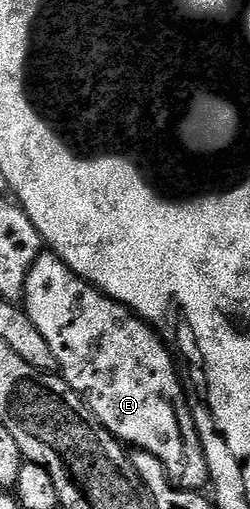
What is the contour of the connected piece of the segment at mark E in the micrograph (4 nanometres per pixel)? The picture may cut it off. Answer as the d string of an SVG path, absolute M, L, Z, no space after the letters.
M50 251L41 252L29 267L21 305L26 309L29 319L33 319L33 327L41 331L42 338L49 345L57 370L68 385L66 388L82 402L94 420L124 446L161 459L163 472L176 489L203 491L208 488L207 460L195 430L191 405L188 398L187 401L183 398L183 385L179 382L180 370L176 358L163 338L147 322L140 320L119 301L104 296L94 285L82 281Z

